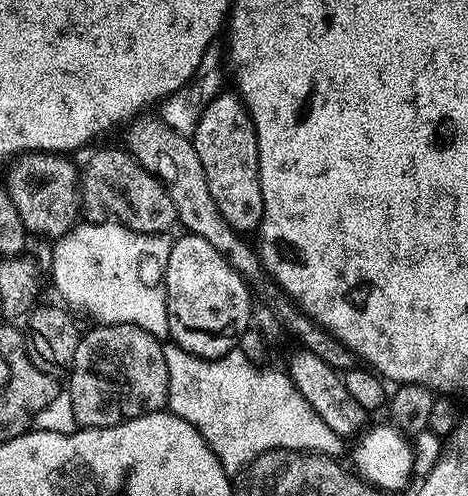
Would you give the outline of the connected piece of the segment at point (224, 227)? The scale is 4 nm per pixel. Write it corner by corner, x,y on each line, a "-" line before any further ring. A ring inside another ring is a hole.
139,115
126,126
127,142
125,148
132,153
154,177
159,178
169,191
169,199
173,199
175,215
180,226
186,232
205,239
205,243
213,243
217,251
245,279
264,276
263,264
259,261
258,252
246,245
244,234
237,232
217,211
217,203
213,203
213,195
209,195
209,183
205,183
205,167
201,167
201,159
197,159
195,142
188,134
178,133
163,121
162,116
147,117

